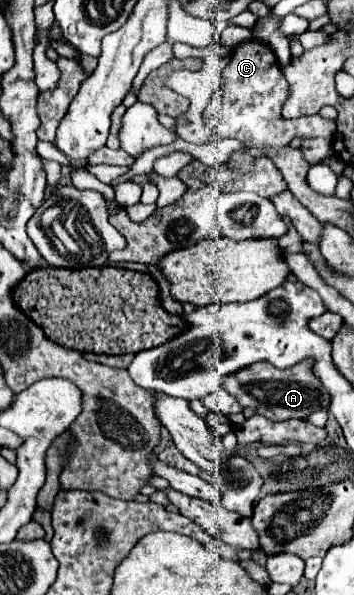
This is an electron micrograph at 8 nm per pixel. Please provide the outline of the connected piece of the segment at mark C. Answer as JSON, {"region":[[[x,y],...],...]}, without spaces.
{"region":[[[251,39],[247,43],[241,43],[239,47],[225,47],[225,45],[214,43],[214,56],[206,56],[203,67],[197,73],[201,73],[201,79],[207,85],[211,85],[211,91],[213,91],[211,101],[205,107],[211,117],[203,118],[202,115],[191,115],[190,121],[193,120],[193,117],[203,119],[205,135],[209,137],[209,142],[217,141],[217,139],[237,139],[245,147],[265,149],[265,147],[285,147],[295,137],[325,137],[325,139],[331,139],[335,135],[335,121],[325,121],[319,115],[309,115],[309,117],[291,119],[291,121],[283,119],[281,107],[285,105],[285,99],[289,95],[289,83],[287,83],[285,75],[281,73],[281,67],[277,65],[277,59],[275,59],[273,51],[269,47],[265,47],[263,43],[255,41],[255,39]]]}

